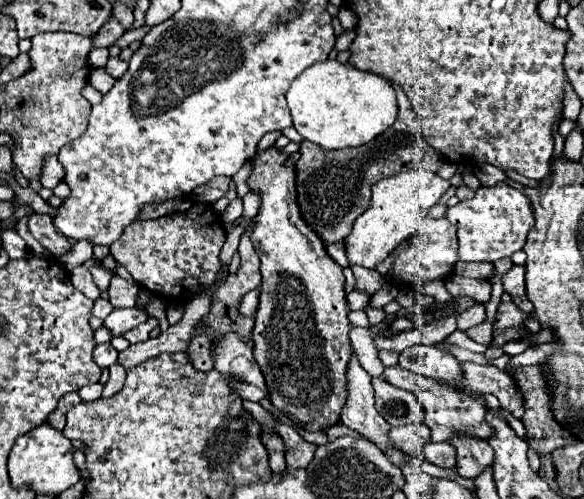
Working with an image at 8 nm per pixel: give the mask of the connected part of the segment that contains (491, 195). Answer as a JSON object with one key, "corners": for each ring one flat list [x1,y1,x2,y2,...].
{"corners":[[505,182,495,186,481,186,471,200,457,202,447,210,447,220,457,226,459,236,459,256,461,260,499,260,501,256,511,256,523,248,527,232,531,230,531,204,527,196]]}

